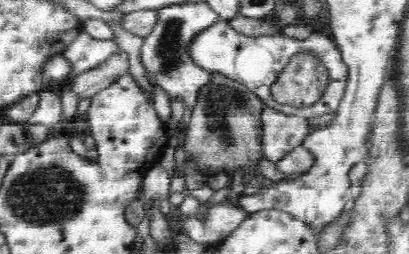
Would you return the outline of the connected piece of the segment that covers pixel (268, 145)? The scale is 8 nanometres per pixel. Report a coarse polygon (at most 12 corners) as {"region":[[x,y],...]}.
{"region":[[266,107],[264,159],[277,163],[302,144],[310,122]]}

